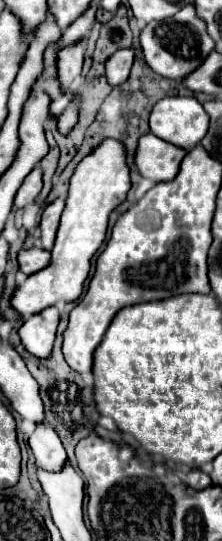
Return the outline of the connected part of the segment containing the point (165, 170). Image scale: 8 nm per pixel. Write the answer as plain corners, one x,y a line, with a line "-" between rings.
148,133
142,135
134,153
134,165
142,177
152,181
168,181
178,175
180,161
184,159
186,151
158,139
156,135

